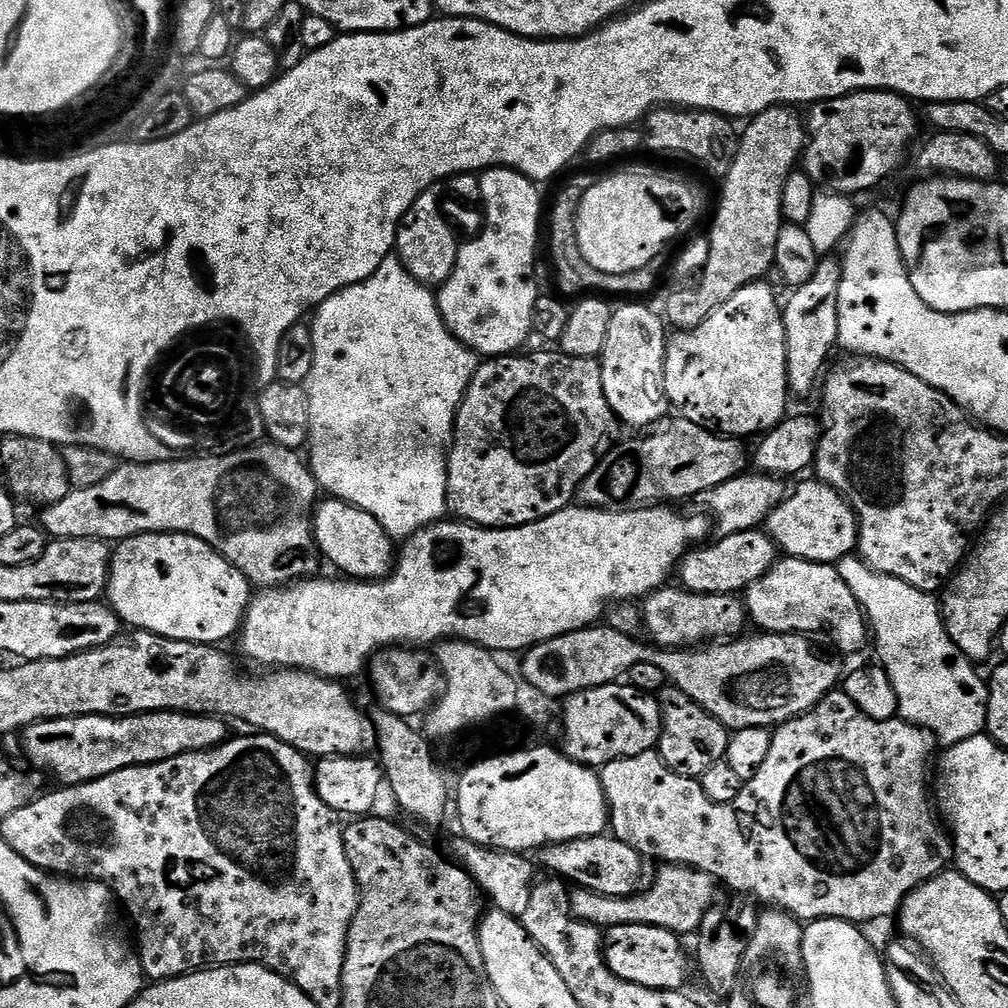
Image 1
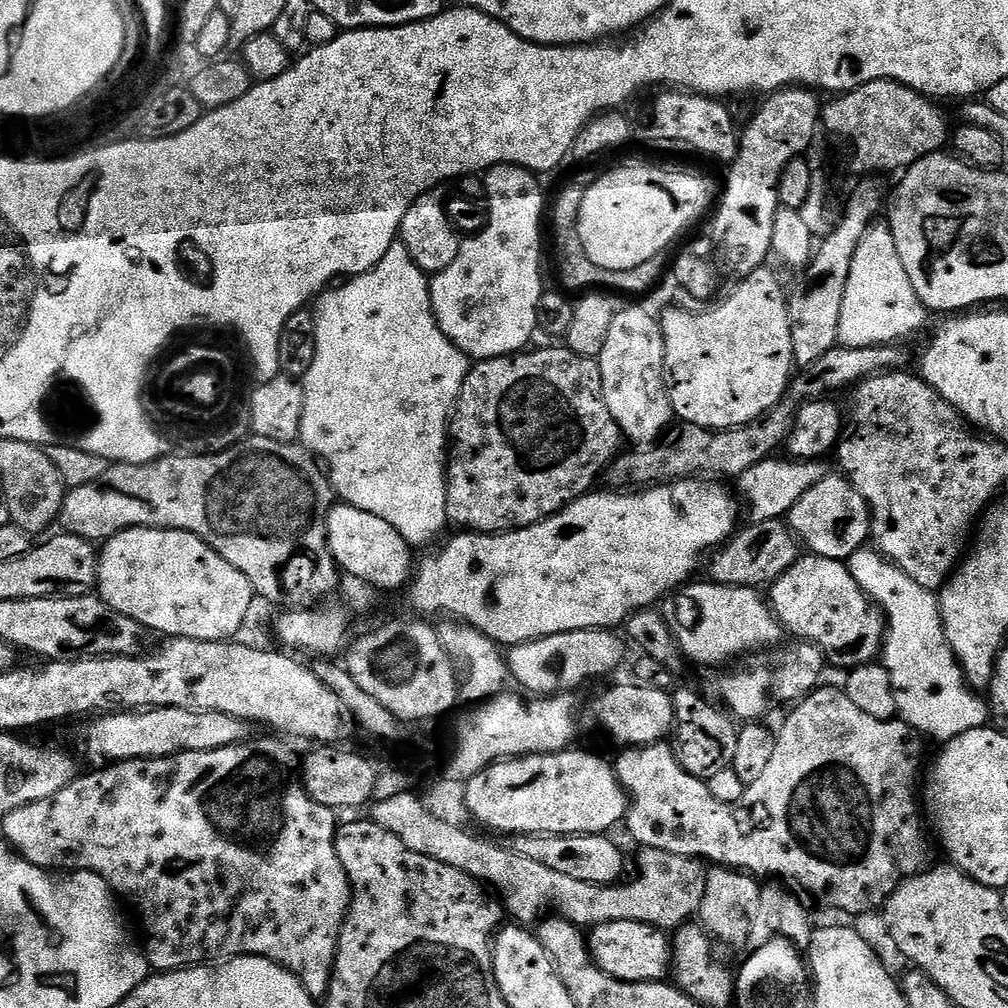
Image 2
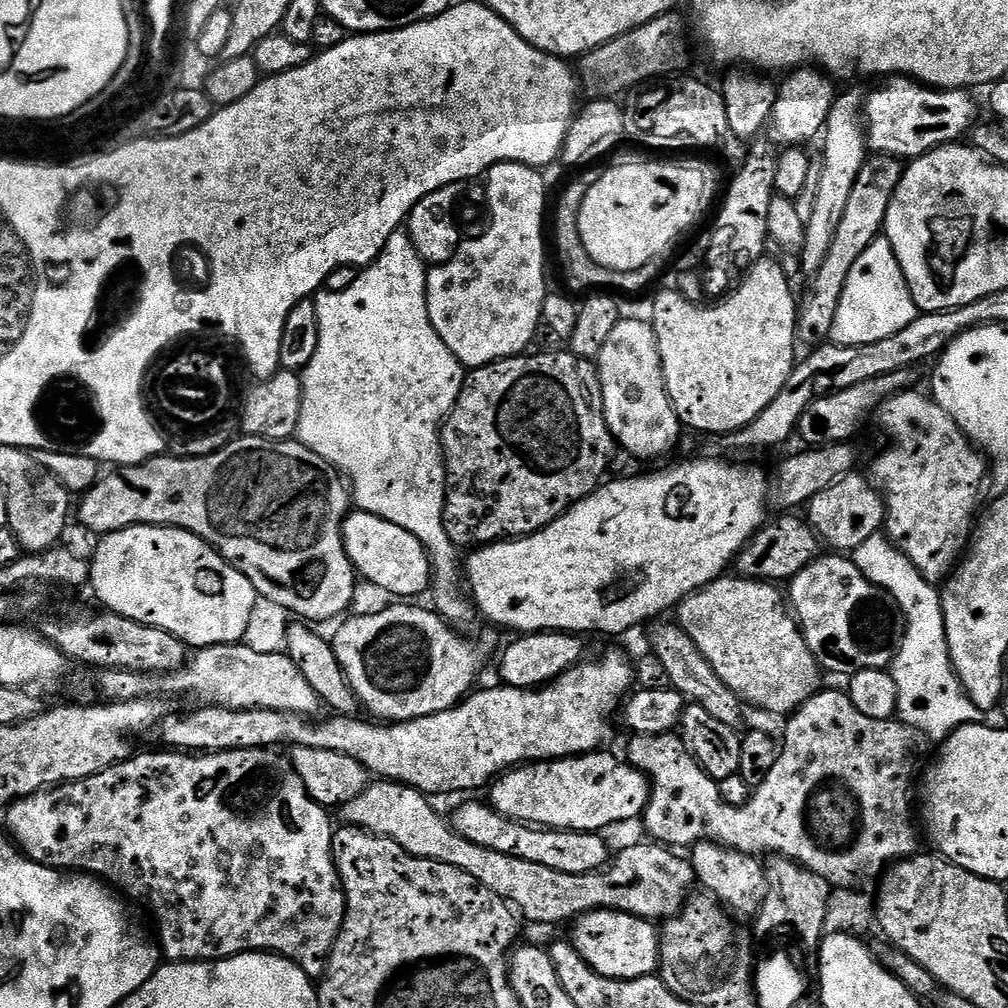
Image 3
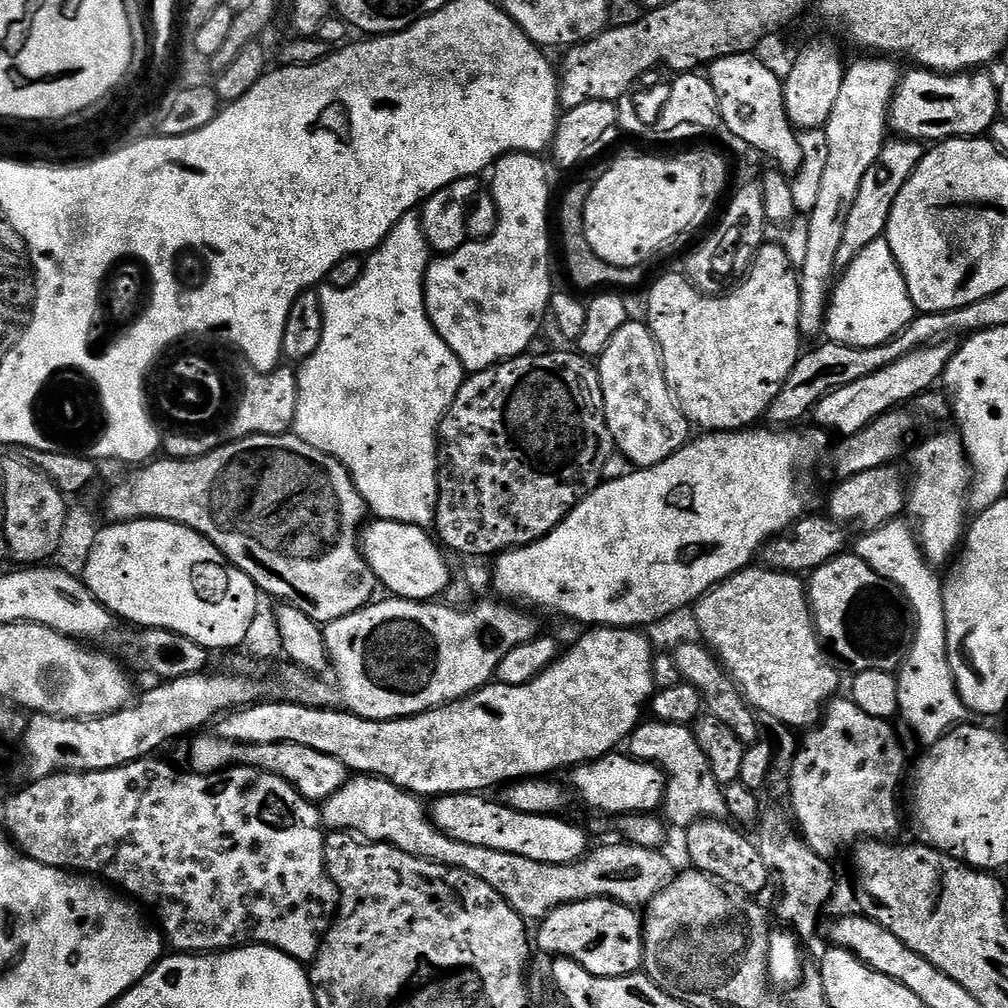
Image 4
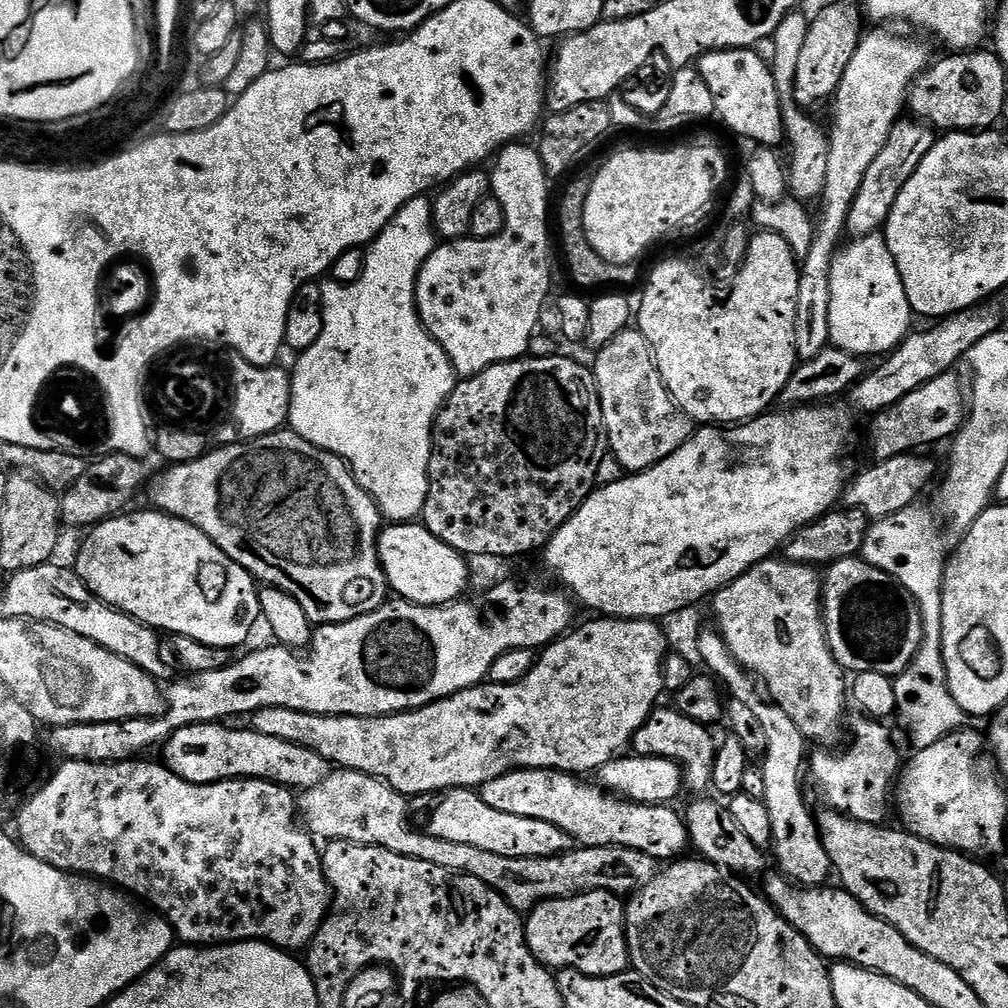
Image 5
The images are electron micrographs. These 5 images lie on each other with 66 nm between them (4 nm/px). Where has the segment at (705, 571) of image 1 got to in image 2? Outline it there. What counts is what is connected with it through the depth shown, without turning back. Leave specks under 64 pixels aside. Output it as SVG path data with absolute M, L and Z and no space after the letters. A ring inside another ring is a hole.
M783 519L770 522L745 523L739 530L732 533L719 548L711 553L712 561L708 564L707 579L714 584L734 586L735 588L763 589L770 586L798 559L798 541L791 528Z

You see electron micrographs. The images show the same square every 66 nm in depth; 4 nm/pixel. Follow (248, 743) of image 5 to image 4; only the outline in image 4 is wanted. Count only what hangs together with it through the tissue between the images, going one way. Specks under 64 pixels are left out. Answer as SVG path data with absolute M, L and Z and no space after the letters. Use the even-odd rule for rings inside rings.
M215 734L197 735L188 748L188 760L191 771L197 774L223 772L226 768L243 766L245 768L261 768L270 774L278 774L309 802L323 802L330 799L350 778L350 769L338 758L330 758L330 754L318 754L318 750L310 750L310 746L294 746L293 744L235 744L229 740L218 738Z

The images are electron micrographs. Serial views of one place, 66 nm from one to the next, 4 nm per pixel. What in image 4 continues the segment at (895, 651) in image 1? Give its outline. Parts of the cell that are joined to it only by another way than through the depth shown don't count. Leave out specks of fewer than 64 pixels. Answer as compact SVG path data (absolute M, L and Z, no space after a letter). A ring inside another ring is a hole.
M897 518L863 533L857 542L854 555L862 558L882 578L890 581L908 601L912 610L914 631L912 645L898 669L898 713L912 727L912 732L924 746L936 744L947 732L969 719L968 707L956 693L956 683L948 661L948 635L946 610L941 577L920 551L913 529L903 519Z

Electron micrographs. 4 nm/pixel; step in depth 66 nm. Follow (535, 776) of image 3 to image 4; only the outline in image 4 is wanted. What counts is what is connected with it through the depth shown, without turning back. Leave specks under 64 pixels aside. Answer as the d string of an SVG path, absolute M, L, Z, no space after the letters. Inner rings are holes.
M609 754L571 769L573 790L580 795L586 807L605 812L608 816L624 818L629 814L655 813L664 803L664 769L633 760L628 754L620 755Z

